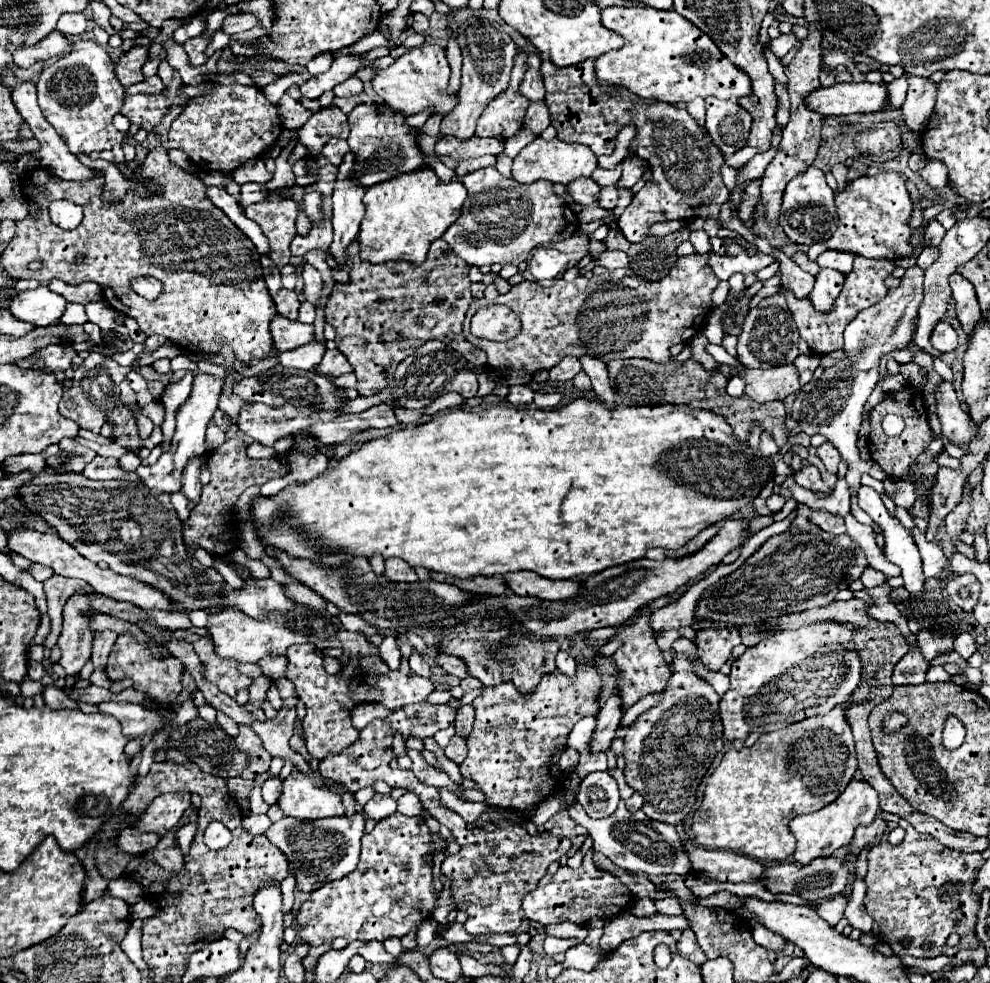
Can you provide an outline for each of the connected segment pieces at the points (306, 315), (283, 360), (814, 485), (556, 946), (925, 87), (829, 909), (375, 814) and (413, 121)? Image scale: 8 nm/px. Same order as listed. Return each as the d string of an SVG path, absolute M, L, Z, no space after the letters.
M303 302L301 308L299 308L297 320L299 322L305 322L305 324L313 324L313 320L315 320L315 306L309 304L309 302Z
M311 340L303 348L295 348L289 352L277 352L277 364L285 368L297 368L297 370L311 370L315 368L325 354L325 346L321 346L317 340Z
M803 464L801 466L801 470L797 470L797 472L793 472L793 476L795 476L795 482L799 484L799 486L803 486L803 488L807 488L807 490L811 490L811 492L831 492L825 484L823 484L823 480L821 480L821 474L819 474L819 470L815 468L815 466L811 466L811 464Z
M548 936L544 940L543 949L547 955L555 956L557 954L565 954L569 948L577 945L577 943L578 942L575 938L559 939Z
M923 76L909 78L907 100L903 102L901 110L907 126L913 132L921 132L927 126L927 120L935 106L935 88L937 84L931 78L923 78Z
M835 896L833 900L827 900L827 902L821 902L819 906L815 906L815 912L819 912L819 916L823 916L823 920L827 924L835 926L843 918L845 906L847 906L847 898L845 896Z
M375 794L365 806L363 806L363 812L373 818L373 820L381 820L389 814L393 814L397 810L397 802L391 798L391 796L385 796L385 794Z
M428 108L423 112L419 112L417 114L407 116L405 122L408 126L420 130L424 123L428 120L428 118L432 115L432 108Z

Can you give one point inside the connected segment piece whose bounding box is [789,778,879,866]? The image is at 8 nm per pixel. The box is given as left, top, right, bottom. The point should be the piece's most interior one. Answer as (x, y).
(820, 834)

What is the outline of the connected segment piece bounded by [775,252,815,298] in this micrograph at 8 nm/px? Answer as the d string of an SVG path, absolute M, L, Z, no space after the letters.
M777 252L775 256L777 256L779 262L781 262L781 266L779 266L779 270L777 270L777 272L781 274L781 288L791 288L797 298L809 296L809 292L811 292L811 288L813 288L813 284L815 284L815 276L811 276L811 274L805 272L805 270L801 270L801 268L799 268L795 262L791 262L783 252Z

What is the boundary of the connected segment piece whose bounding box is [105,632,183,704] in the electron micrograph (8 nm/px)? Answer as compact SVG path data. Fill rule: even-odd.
M124 632L116 639L105 668L107 676L112 681L131 678L133 688L137 692L143 692L145 696L157 700L159 704L169 704L177 698L181 692L181 674L183 664L177 658L161 658L151 656L147 646L137 642L129 632Z

